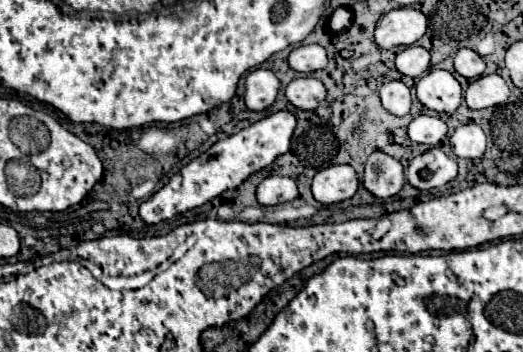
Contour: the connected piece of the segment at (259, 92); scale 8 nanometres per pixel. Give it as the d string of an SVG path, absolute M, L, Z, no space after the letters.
M254 69L246 75L246 93L244 101L246 107L252 111L264 111L268 109L278 95L280 81L276 75L268 69Z

